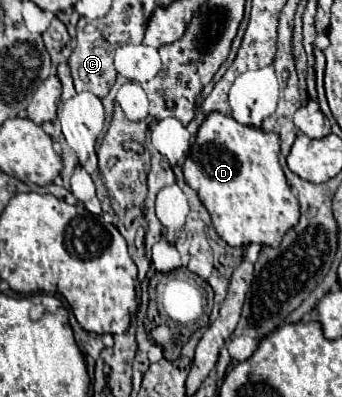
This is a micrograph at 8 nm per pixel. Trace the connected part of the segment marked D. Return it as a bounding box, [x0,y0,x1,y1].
[183,112,299,248]

